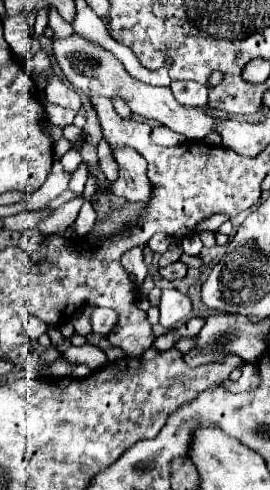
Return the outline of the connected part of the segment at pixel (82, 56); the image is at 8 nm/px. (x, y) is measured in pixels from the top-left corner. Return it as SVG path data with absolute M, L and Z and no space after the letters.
M72 34L70 38L54 40L52 52L54 52L54 58L60 64L66 80L74 88L84 90L84 94L88 94L88 96L112 98L114 94L118 94L128 102L132 112L136 112L140 116L146 116L150 120L158 120L160 124L172 128L174 132L184 134L188 140L204 142L204 138L208 134L216 132L216 118L210 116L208 112L204 112L204 108L184 108L174 100L170 88L154 88L154 86L148 86L148 84L142 84L142 82L134 80L132 76L128 76L122 62L116 60L112 52L104 50L98 44L92 44L92 42L84 40L78 34Z

